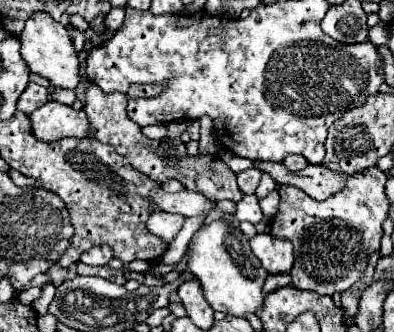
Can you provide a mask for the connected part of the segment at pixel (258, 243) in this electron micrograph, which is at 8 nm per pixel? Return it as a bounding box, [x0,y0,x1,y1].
[251,234,293,274]

